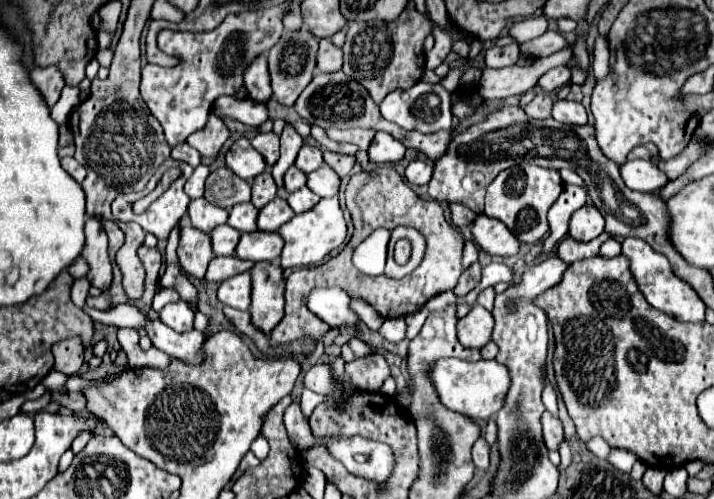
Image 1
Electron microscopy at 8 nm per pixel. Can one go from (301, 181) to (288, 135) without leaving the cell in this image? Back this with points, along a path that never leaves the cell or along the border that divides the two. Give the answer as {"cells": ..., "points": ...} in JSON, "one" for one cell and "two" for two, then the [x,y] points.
{"cells":"two","points":[[283,192],[285,173],[292,166],[294,166]]}

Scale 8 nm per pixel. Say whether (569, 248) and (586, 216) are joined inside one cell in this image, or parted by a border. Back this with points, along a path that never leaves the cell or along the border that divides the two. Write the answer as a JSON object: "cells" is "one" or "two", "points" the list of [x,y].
{"cells":"two","points":[[568,236],[577,241],[589,242],[604,232]]}

